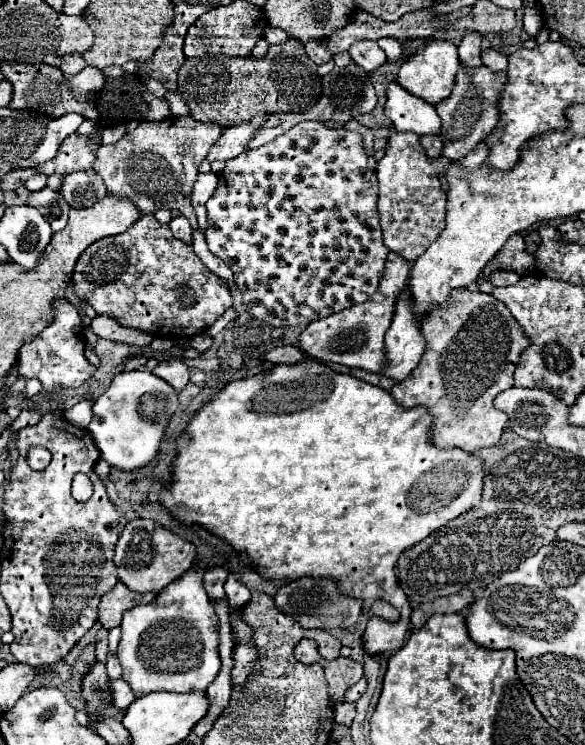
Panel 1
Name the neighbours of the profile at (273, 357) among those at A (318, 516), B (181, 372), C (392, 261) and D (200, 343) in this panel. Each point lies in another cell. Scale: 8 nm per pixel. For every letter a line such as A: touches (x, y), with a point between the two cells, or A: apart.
A: touches (291, 363)
B: apart
C: touches (302, 350)
D: apart

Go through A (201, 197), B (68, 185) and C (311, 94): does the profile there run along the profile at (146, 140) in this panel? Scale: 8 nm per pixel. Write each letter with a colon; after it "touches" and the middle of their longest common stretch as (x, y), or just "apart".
A: touches (191, 202)
B: touches (102, 179)
C: touches (205, 121)

